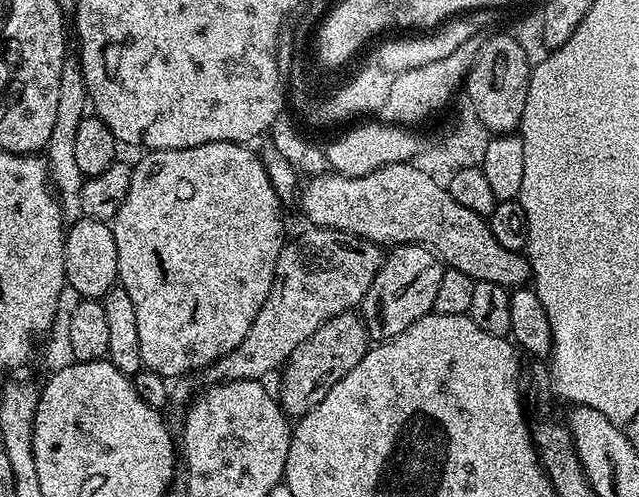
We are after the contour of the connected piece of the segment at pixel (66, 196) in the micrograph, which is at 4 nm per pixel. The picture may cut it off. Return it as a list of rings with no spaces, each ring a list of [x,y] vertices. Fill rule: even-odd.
[[[68,55],[67,61],[63,63],[61,70],[61,87],[57,93],[57,119],[53,122],[53,134],[49,138],[45,149],[47,171],[51,173],[52,185],[59,197],[59,205],[63,207],[64,217],[74,222],[81,216],[81,186],[85,177],[81,170],[77,170],[77,157],[74,153],[73,141],[77,138],[77,126],[81,126],[84,116],[89,112],[89,97],[85,78],[83,77],[83,66],[79,62],[78,55]]]

